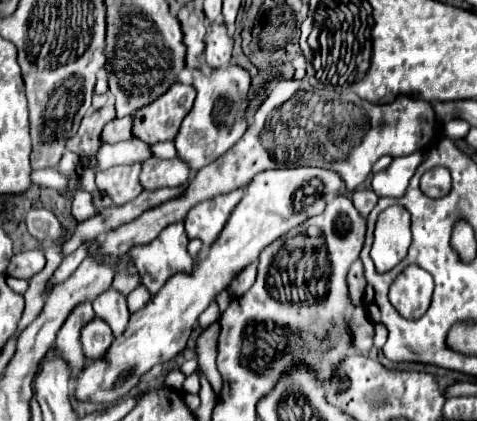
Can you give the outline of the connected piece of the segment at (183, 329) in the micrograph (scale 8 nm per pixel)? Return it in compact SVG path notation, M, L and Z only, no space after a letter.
M319 167L269 169L257 173L245 187L243 199L233 209L219 237L211 245L203 245L193 257L193 271L175 273L143 309L131 315L127 331L113 341L107 355L83 369L75 387L75 397L79 401L115 403L131 393L131 389L139 383L139 377L151 367L177 357L185 349L187 339L197 325L197 317L221 291L231 285L237 273L247 265L257 263L259 253L267 245L311 217L311 181L315 179L317 185L321 185L321 191L325 191L327 185L337 185L337 189L343 185L337 173Z

